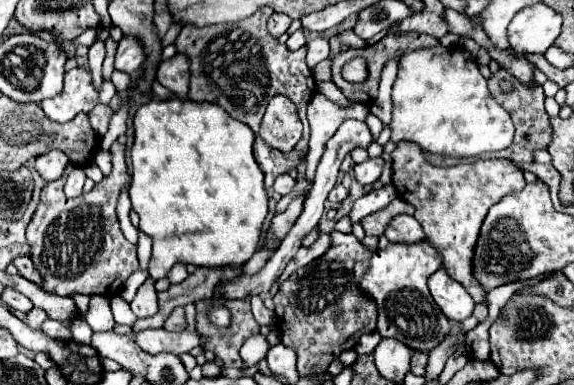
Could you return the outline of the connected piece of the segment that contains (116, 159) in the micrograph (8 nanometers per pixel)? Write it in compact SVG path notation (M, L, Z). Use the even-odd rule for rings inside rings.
M121 143L111 145L113 171L93 187L91 193L83 193L75 199L67 199L63 193L63 181L49 181L41 191L39 205L27 225L27 243L31 247L31 259L43 277L43 289L55 295L97 293L113 297L131 273L139 269L137 245L129 243L119 227L115 215L115 203L121 187L131 179L125 165L125 147Z

